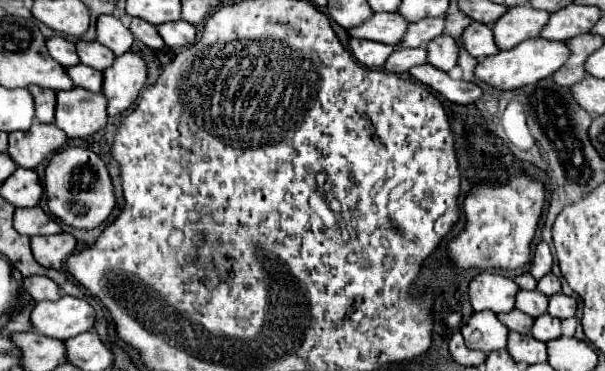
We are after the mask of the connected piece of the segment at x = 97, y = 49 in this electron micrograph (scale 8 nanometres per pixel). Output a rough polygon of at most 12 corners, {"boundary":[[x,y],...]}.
{"boundary":[[77,41],[83,65],[107,69],[115,55],[99,41]]}

